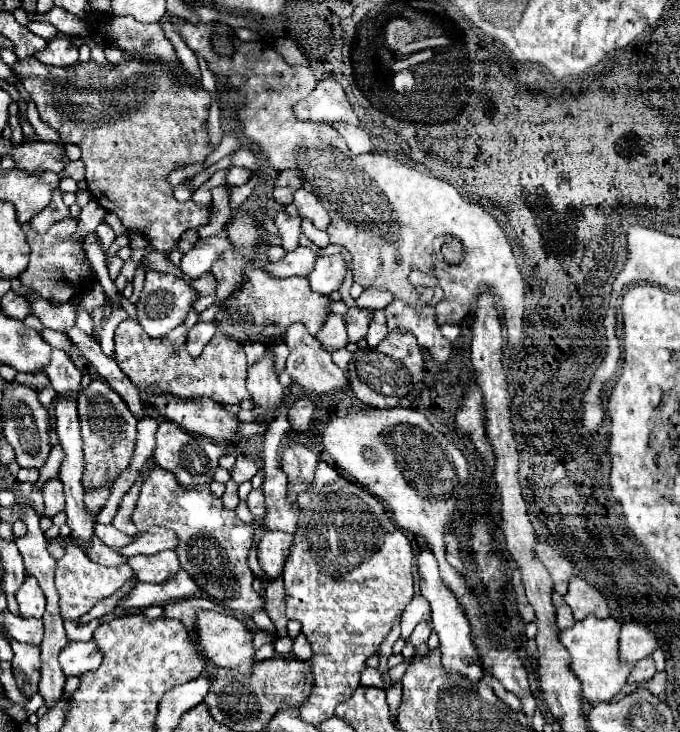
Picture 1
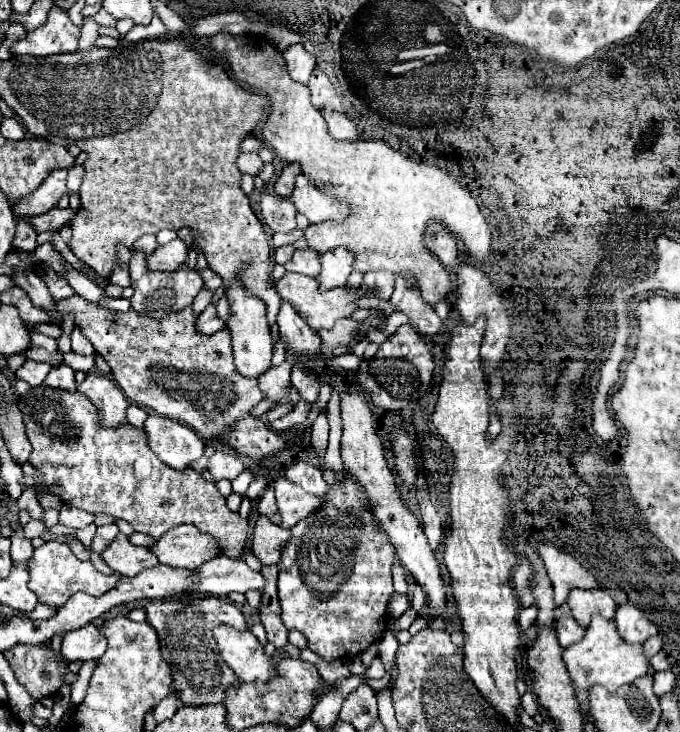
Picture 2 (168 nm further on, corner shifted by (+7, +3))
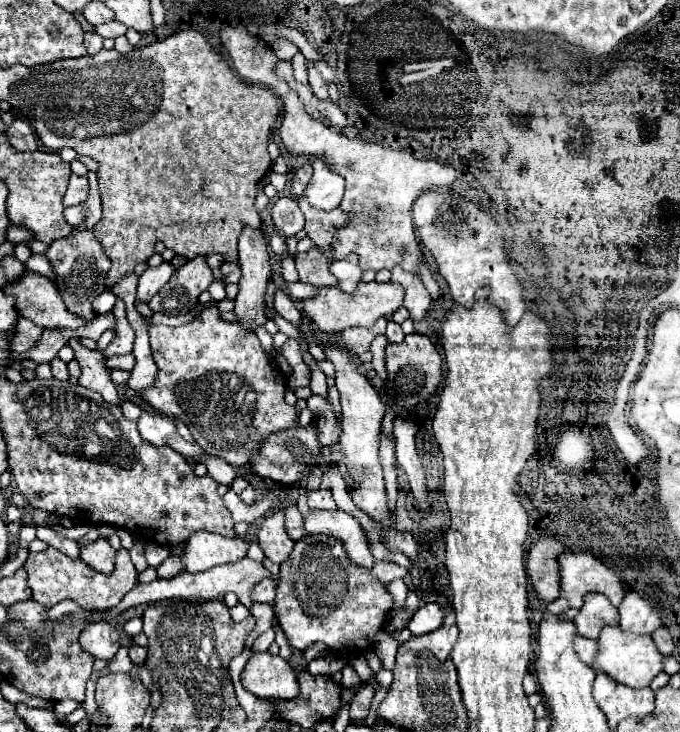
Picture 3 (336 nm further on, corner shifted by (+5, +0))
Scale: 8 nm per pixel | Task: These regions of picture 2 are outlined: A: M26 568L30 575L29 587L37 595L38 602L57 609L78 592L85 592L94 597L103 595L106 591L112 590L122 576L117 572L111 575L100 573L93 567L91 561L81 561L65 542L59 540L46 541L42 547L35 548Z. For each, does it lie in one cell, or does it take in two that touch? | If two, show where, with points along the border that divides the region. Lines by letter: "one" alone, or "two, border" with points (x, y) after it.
A: one

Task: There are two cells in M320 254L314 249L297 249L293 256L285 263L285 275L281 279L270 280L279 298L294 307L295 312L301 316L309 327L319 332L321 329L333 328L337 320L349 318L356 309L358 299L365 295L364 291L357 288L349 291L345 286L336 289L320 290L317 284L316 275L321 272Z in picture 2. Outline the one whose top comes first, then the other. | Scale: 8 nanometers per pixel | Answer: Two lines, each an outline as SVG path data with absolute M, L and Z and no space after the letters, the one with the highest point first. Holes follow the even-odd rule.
M297 249L285 263L286 272L314 277L321 272L320 254L314 249Z
M285 272L281 279L270 280L270 286L279 294L279 298L282 301L294 307L295 312L315 332L319 332L321 329L333 328L337 320L349 318L356 309L355 302L365 295L360 288L352 292L347 290L345 286L330 290L320 290L316 278L292 272Z

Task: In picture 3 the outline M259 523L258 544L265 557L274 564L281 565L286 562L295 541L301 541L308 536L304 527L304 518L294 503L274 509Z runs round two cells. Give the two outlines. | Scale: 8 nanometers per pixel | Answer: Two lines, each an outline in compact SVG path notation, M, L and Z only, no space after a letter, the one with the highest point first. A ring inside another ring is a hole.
M294 503L283 506L287 535L294 541L301 541L308 536L304 527L304 518Z
M274 509L270 515L260 521L258 544L266 558L274 564L286 562L294 548L295 541L287 535L284 509Z

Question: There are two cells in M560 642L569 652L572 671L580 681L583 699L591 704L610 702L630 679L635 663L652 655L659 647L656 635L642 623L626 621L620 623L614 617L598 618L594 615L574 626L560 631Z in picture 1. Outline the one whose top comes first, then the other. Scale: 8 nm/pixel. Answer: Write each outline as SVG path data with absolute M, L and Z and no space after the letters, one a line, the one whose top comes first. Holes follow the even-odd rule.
M594 615L580 622L575 621L574 626L560 631L560 642L569 652L572 671L580 681L583 699L591 704L610 702L630 679L635 663L625 662L620 658L619 638L621 623L614 617L598 618Z
M635 621L621 623L619 653L623 661L638 663L644 657L652 655L658 647L656 635L642 623Z

